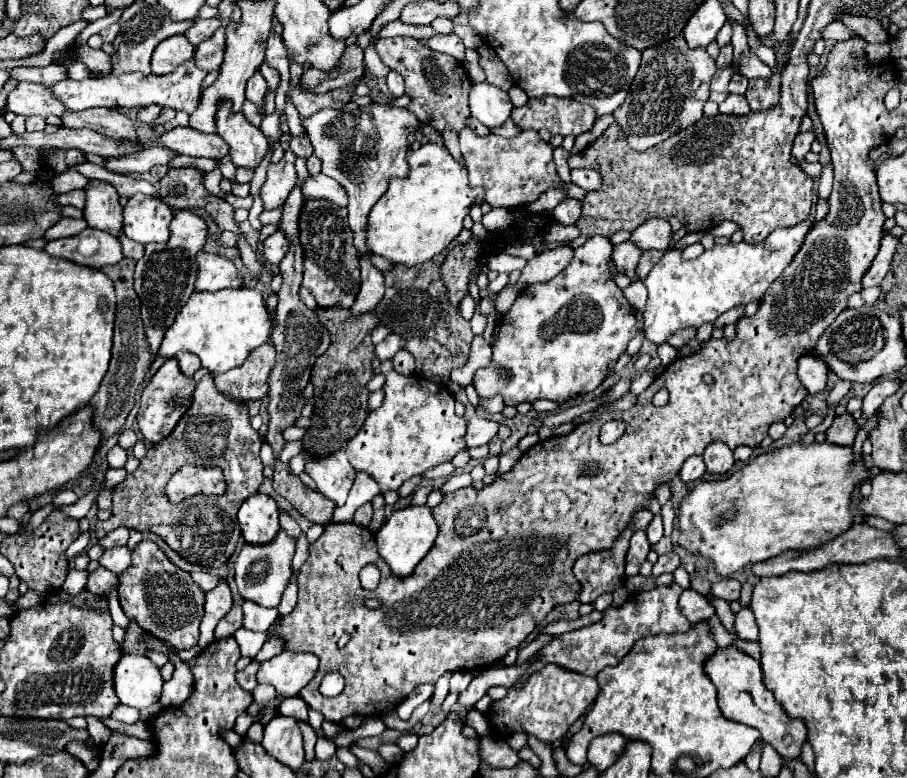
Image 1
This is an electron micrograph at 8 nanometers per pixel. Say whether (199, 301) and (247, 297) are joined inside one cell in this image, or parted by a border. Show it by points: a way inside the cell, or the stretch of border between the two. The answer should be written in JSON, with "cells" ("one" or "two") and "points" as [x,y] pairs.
{"cells":"one","points":[[220,314]]}

